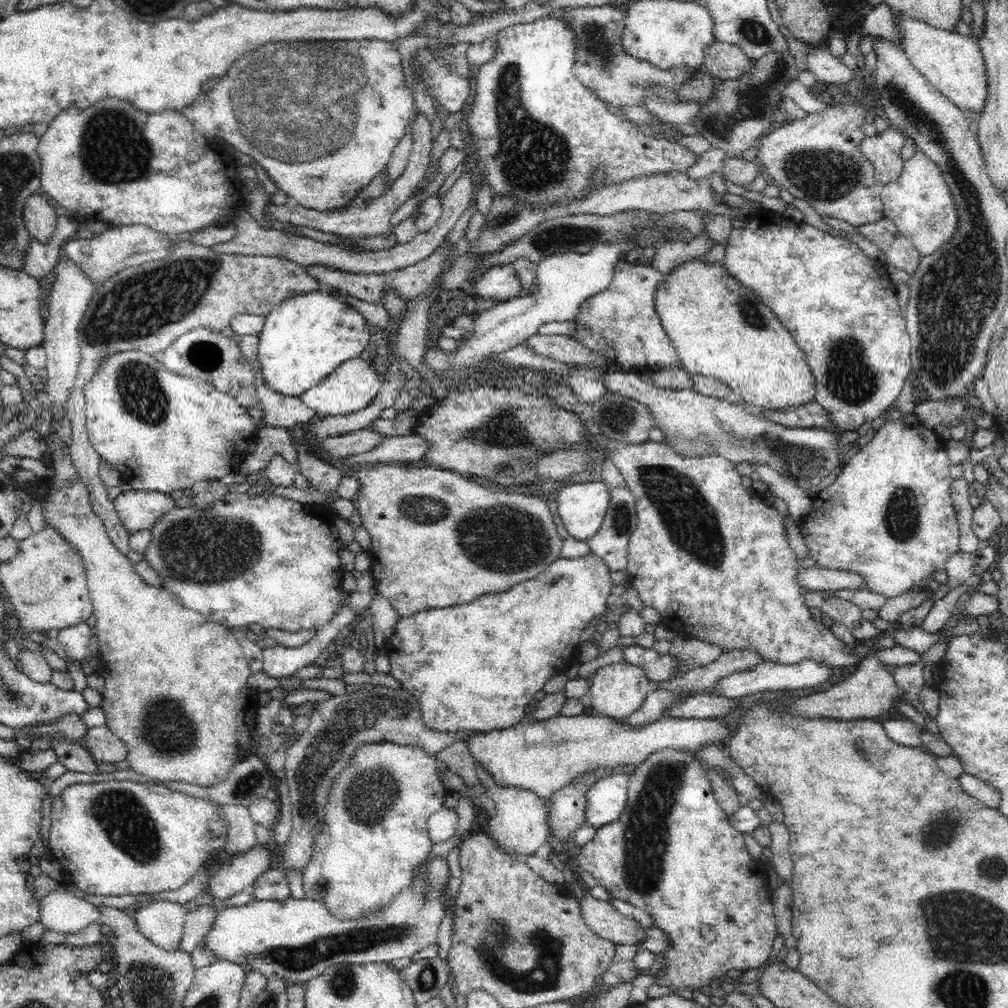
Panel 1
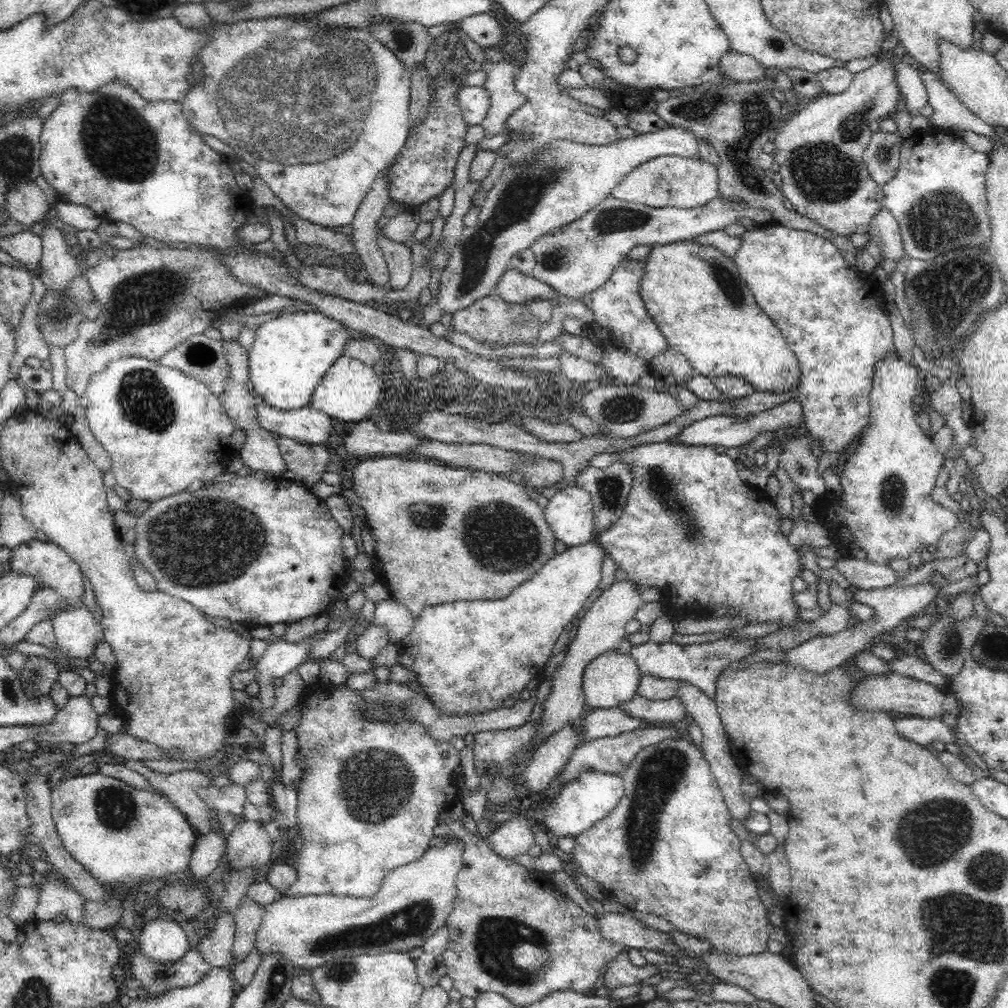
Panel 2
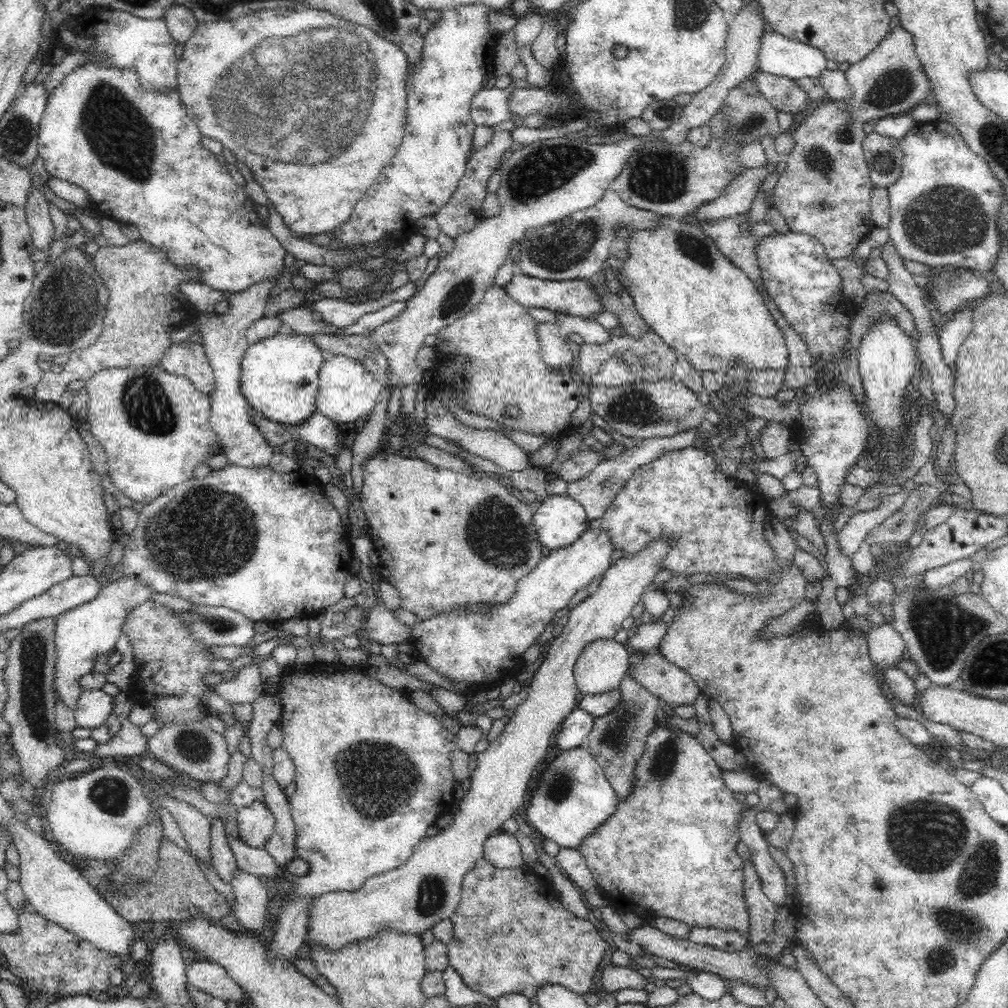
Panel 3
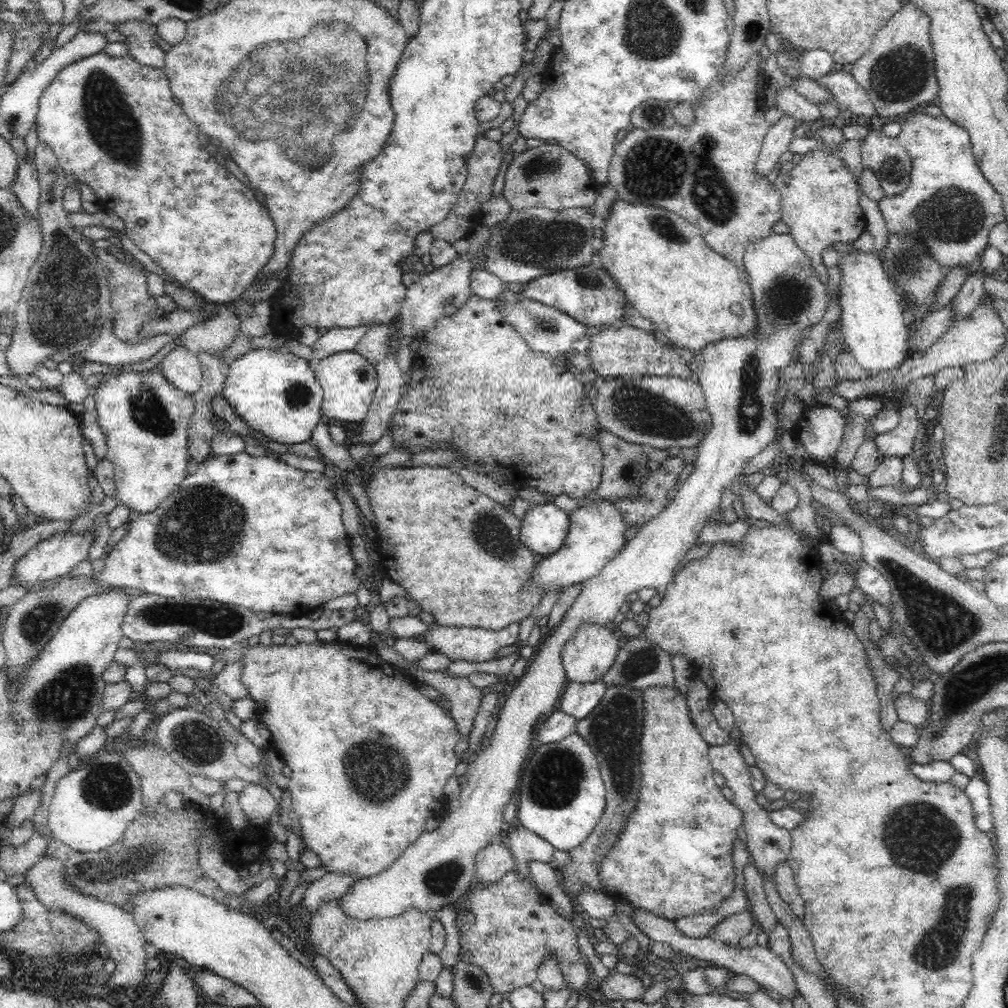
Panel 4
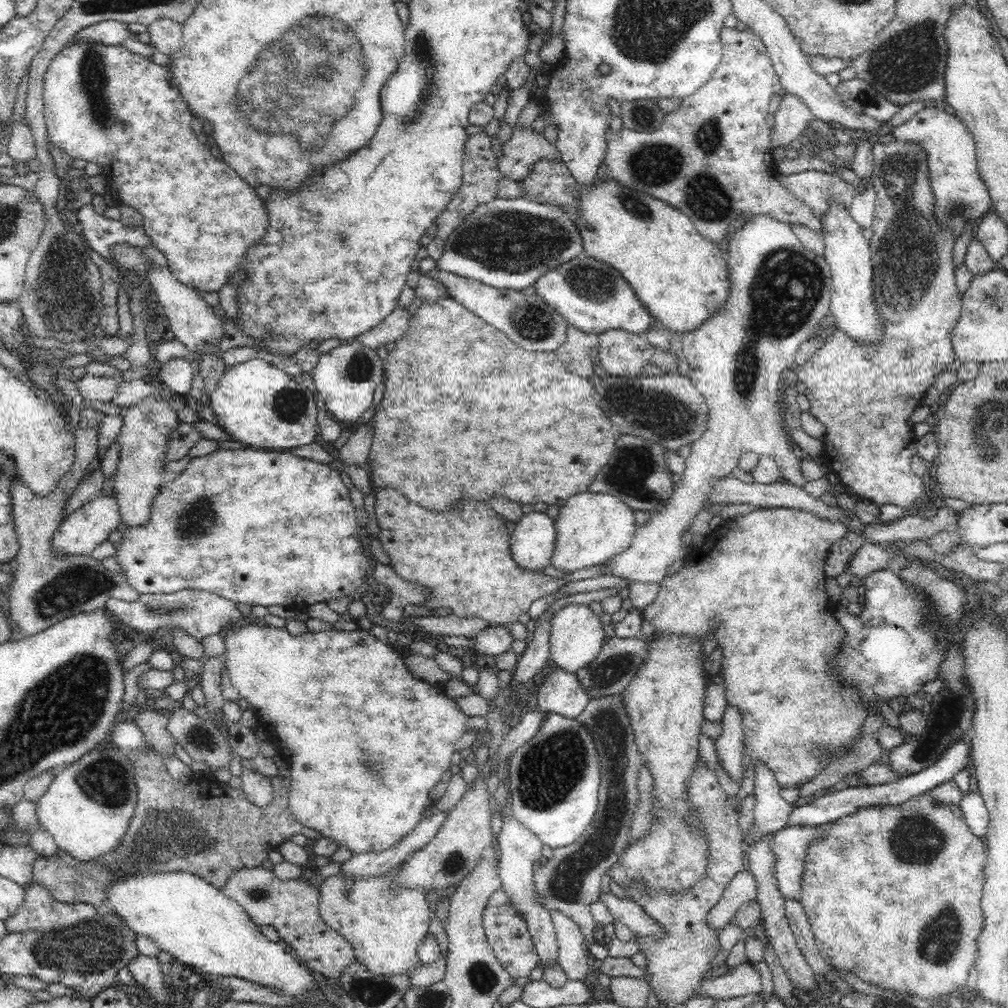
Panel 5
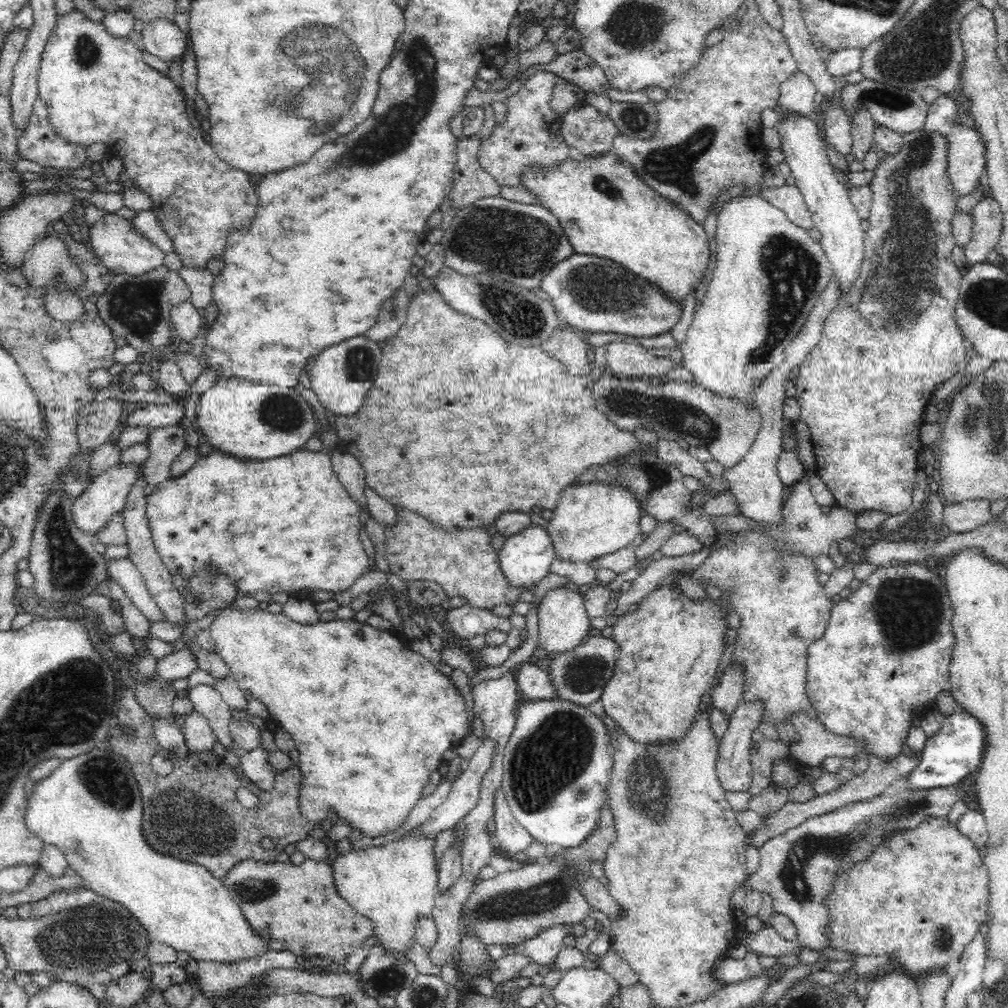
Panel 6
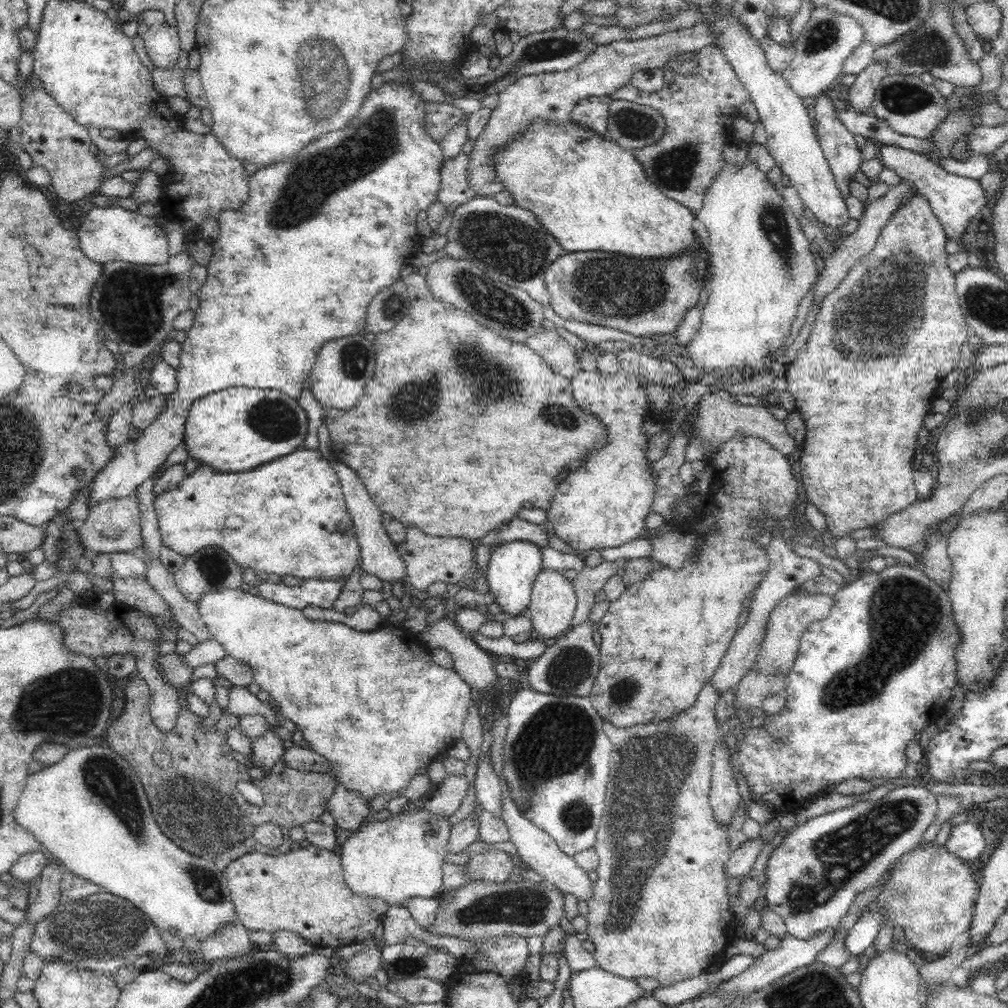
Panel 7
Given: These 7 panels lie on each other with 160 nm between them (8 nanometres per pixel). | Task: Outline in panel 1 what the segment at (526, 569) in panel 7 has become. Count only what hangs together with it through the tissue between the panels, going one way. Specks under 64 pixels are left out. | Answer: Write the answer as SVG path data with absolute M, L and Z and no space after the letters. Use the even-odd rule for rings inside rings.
M586 482L581 484L568 483L560 487L560 496L554 496L558 504L560 518L576 540L588 540L597 533L597 530L606 518L607 508L610 506L610 488L603 482Z

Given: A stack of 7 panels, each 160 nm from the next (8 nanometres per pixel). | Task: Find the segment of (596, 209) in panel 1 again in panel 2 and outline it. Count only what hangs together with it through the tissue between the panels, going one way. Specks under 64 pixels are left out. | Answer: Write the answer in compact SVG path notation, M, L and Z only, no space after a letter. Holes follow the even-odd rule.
M658 156L634 167L610 192L624 202L643 204L652 208L676 207L697 209L708 204L718 194L719 176L714 165L706 161L675 156Z

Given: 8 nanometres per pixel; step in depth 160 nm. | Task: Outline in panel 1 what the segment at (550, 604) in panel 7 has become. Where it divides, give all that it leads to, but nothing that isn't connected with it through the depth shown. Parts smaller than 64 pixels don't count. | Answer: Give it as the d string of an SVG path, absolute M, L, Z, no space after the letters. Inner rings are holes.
M624 660L609 664L597 670L591 679L588 705L614 721L630 718L630 715L642 706L650 692L648 691L648 681L648 677L639 666L630 665Z

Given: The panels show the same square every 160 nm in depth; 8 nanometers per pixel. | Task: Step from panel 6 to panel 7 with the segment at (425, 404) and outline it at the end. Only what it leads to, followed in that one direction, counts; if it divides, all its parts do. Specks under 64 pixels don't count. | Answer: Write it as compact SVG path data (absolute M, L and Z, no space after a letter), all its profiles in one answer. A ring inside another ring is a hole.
M420 273L403 276L401 281L411 298L408 314L392 330L378 333L373 345L376 351L375 373L368 381L364 394L348 410L326 409L324 424L329 429L332 441L332 455L351 470L358 473L364 487L370 493L372 501L381 513L390 514L405 527L416 526L430 536L462 537L473 542L481 540L485 534L504 523L518 517L525 502L534 504L535 508L548 510L559 486L557 480L565 468L576 461L586 458L586 450L602 448L607 441L607 429L592 414L582 414L571 393L571 377L555 373L547 362L543 361L524 343L515 343L502 337L478 322L474 322L467 312L439 301L429 290L425 277ZM516 390L522 390L522 396L516 400ZM416 416L416 418L414 418ZM303 448L297 449L295 452L287 456L278 458L273 462L261 465L257 469L245 471L242 473L218 473L215 469L208 466L200 466L192 474L188 474L177 486L170 490L164 490L162 494L158 494L153 502L156 517L158 521L158 530L160 531L160 538L162 539L162 546L176 551L176 554L182 555L184 560L189 556L196 554L203 548L220 547L226 551L234 563L238 565L241 573L246 570L251 570L255 573L256 577L266 575L266 577L284 577L292 576L297 579L336 579L346 578L349 579L354 573L355 568L361 558L360 543L357 539L356 527L350 517L341 485L331 463L324 459L324 456L319 450L307 450ZM478 458L478 460L470 460Z

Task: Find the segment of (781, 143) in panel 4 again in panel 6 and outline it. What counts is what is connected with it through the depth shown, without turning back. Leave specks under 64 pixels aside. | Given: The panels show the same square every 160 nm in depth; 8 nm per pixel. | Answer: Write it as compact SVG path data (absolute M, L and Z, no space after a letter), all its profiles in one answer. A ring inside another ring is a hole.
M796 70L780 85L777 106L786 114L812 117L815 90L812 81Z

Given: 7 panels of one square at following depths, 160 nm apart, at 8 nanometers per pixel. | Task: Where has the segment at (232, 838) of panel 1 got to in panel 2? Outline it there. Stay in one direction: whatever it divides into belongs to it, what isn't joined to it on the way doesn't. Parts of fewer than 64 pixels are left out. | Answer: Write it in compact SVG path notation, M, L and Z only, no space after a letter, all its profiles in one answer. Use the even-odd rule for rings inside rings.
M234 783L222 788L210 785L206 788L198 788L197 793L215 814L232 815L234 825L245 819L244 805L247 796L242 787Z

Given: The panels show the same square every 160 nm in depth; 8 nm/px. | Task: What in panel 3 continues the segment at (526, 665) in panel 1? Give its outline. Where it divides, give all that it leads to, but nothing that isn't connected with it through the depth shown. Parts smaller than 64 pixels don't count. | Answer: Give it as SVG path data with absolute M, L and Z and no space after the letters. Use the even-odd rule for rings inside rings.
M587 527L576 542L566 548L551 550L517 585L506 604L493 605L485 612L470 608L454 608L449 613L436 614L419 620L411 627L406 641L420 658L452 685L460 683L462 694L474 684L494 688L522 670L523 654L536 643L552 618L568 606L569 600L587 588L611 565L614 545L605 531Z

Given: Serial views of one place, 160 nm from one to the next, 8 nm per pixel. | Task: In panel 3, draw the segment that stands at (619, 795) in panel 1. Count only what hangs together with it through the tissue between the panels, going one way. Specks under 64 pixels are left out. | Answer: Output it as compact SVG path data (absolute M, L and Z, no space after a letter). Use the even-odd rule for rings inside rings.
M584 745L560 752L542 774L528 808L528 823L561 848L576 849L614 813L619 800L594 755Z

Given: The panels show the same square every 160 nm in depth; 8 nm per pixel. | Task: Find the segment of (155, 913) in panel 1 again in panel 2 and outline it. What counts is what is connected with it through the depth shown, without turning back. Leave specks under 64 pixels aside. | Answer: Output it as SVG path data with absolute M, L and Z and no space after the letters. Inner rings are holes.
M156 918L148 921L136 937L138 949L150 961L168 965L181 961L189 949L184 930L172 918Z

